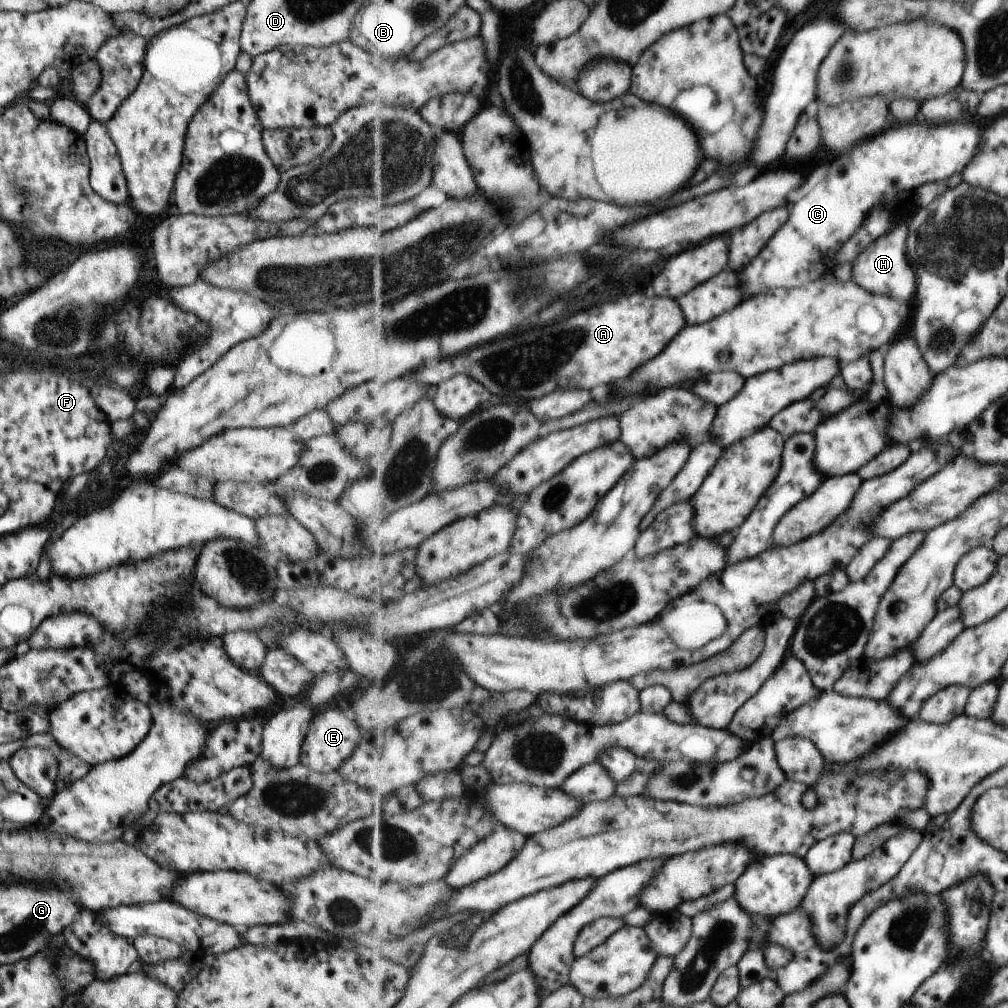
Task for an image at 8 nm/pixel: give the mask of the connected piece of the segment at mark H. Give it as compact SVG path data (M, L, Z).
M907 226L893 228L880 236L867 250L864 250L854 261L851 278L870 293L888 296L907 304L917 296L919 280L911 262L907 262L907 244L909 230Z

